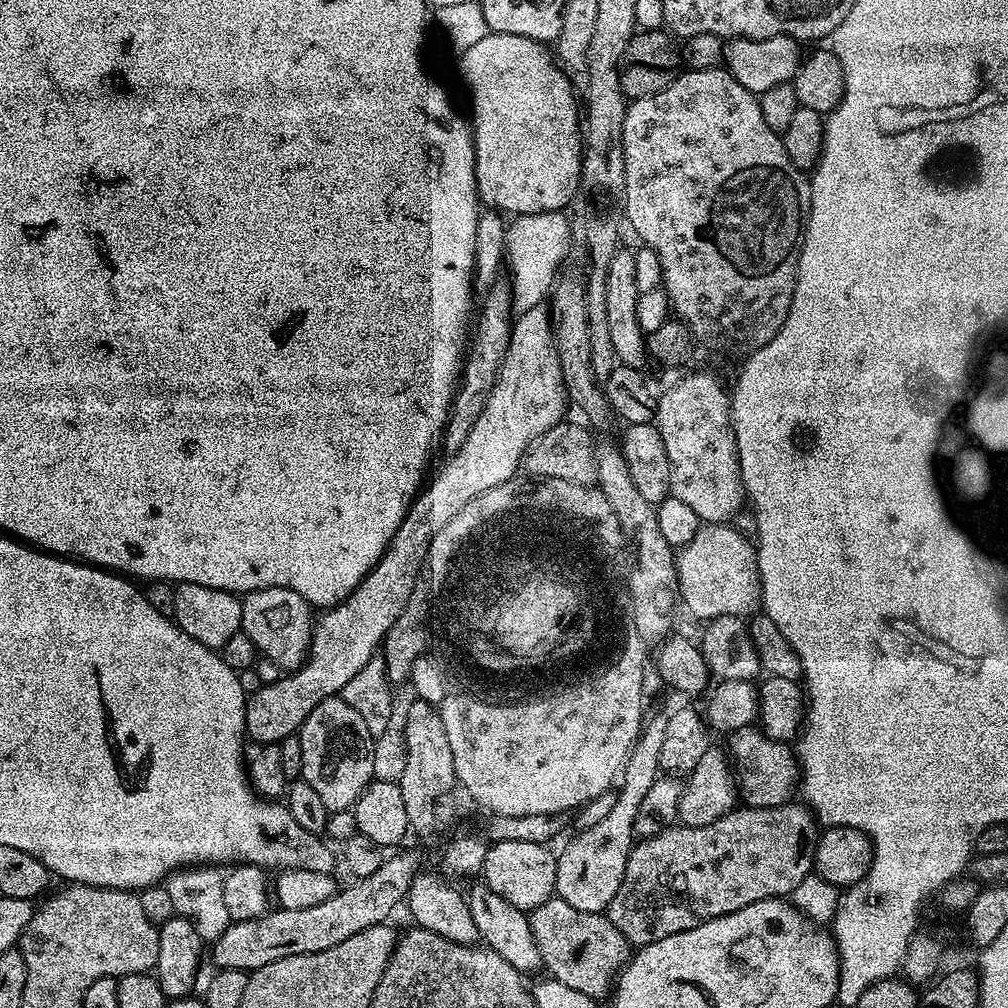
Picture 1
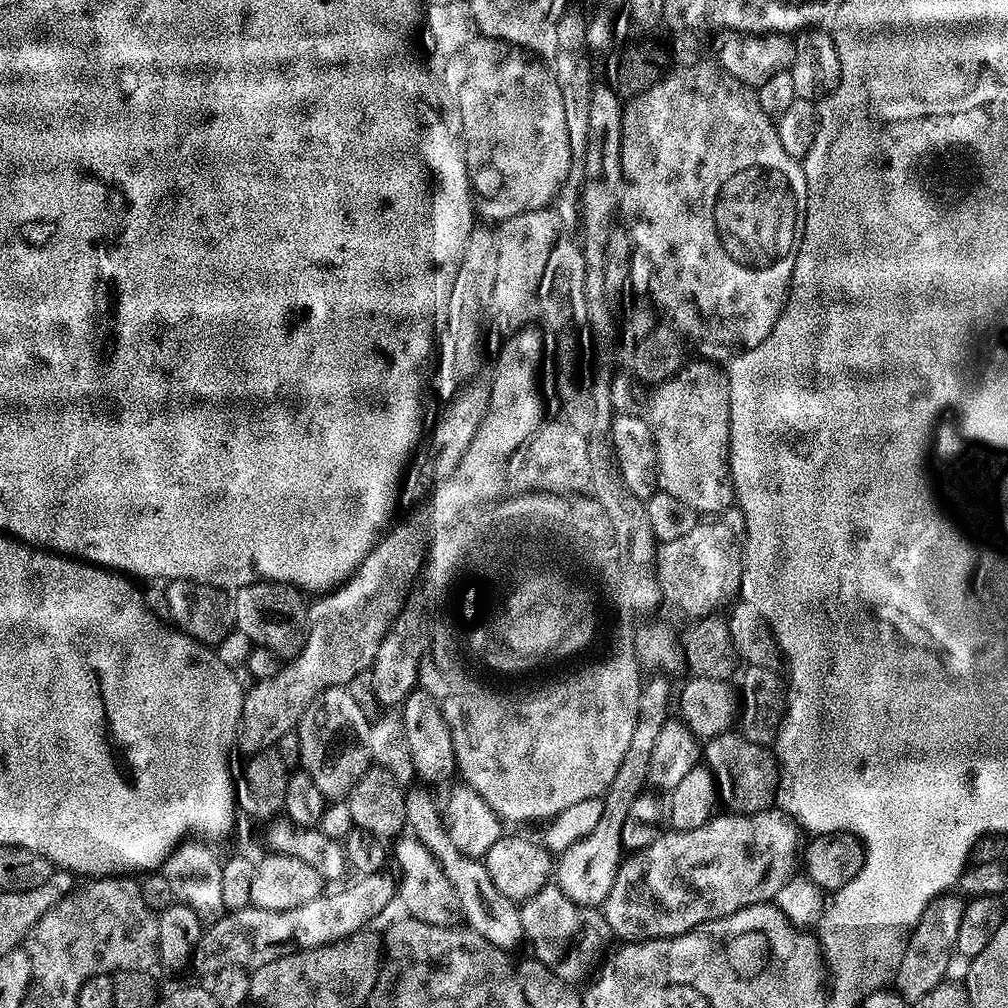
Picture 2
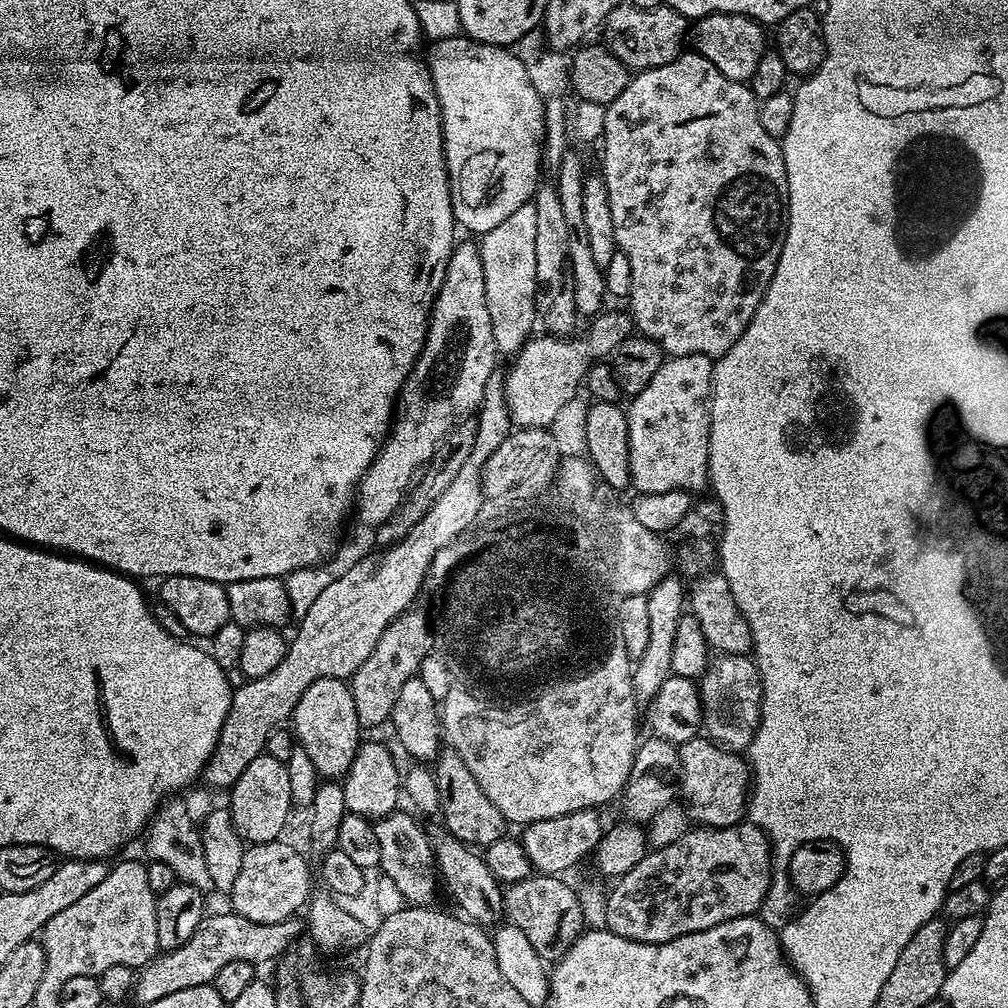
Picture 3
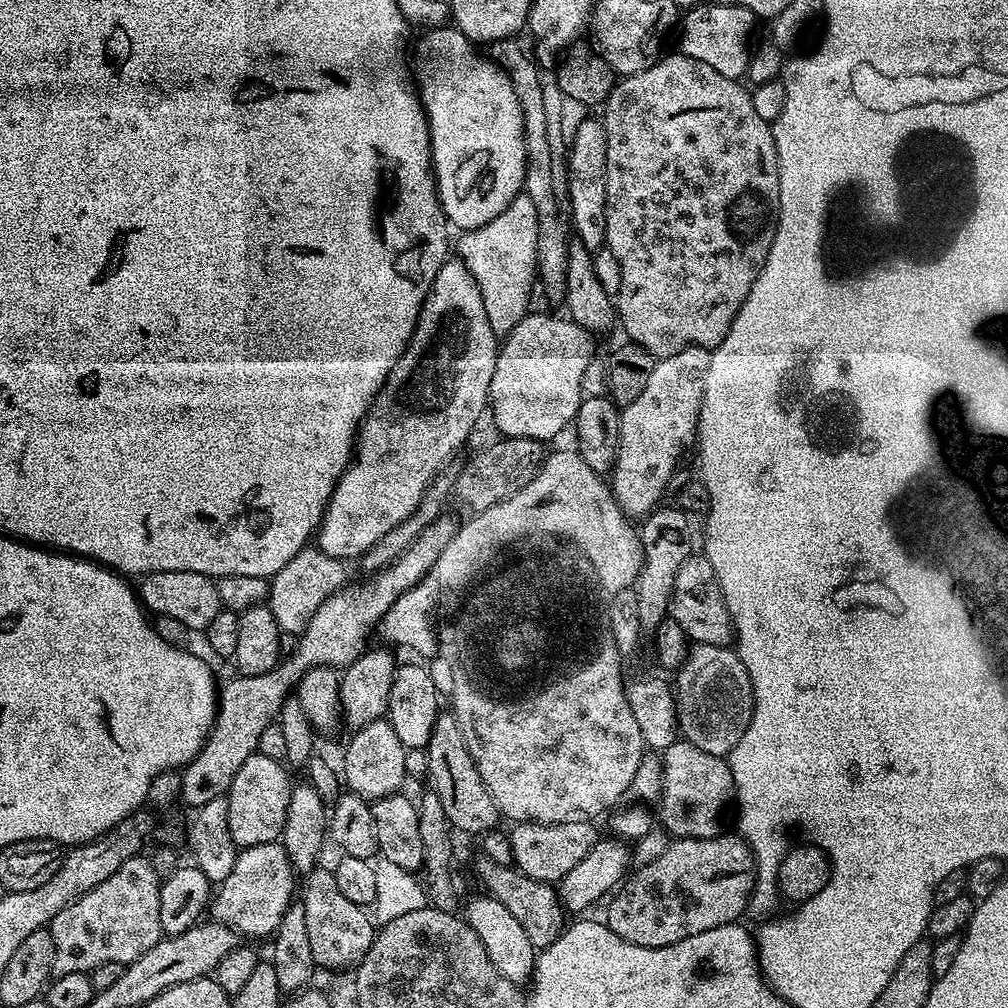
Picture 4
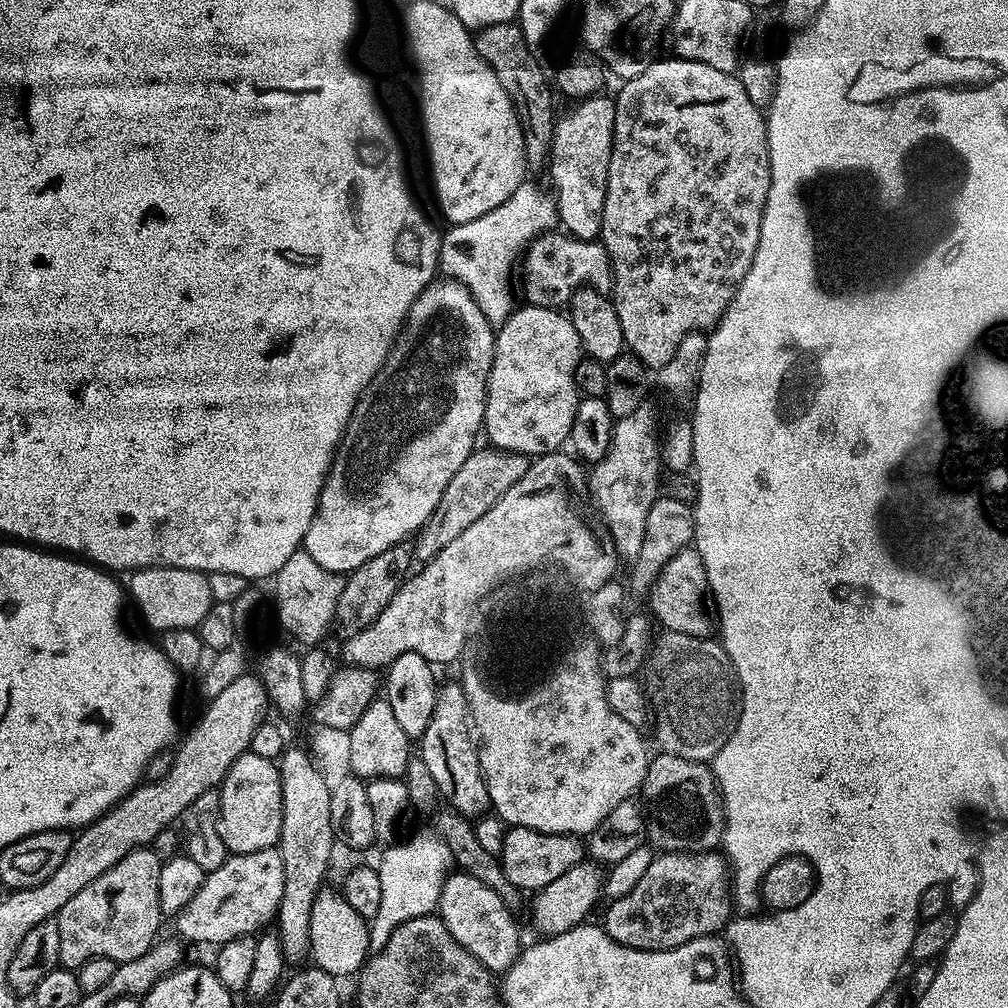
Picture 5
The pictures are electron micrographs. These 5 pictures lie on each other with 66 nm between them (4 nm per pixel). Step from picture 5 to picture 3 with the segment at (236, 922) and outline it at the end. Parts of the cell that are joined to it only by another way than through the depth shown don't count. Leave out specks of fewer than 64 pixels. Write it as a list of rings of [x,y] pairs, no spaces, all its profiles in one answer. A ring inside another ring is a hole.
[[[281,838],[245,847],[242,870],[238,870],[238,878],[234,880],[230,893],[231,911],[237,912],[242,918],[248,918],[250,922],[273,924],[293,919],[297,915],[296,911],[299,908],[301,911],[308,904],[314,888],[312,868],[305,853],[287,844],[286,840]]]

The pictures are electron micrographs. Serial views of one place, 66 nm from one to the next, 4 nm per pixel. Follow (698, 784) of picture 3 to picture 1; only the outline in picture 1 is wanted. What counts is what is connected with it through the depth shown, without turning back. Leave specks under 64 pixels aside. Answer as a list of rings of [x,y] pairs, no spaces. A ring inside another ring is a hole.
[[[756,726],[735,729],[730,739],[728,748],[732,751],[730,760],[734,765],[739,799],[750,808],[777,808],[780,804],[789,803],[800,779],[795,751],[785,741],[772,739]]]

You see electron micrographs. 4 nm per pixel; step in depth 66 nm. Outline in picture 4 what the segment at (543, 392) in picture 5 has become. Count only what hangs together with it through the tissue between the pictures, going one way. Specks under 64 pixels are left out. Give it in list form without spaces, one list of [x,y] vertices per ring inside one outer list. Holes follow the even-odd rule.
[[[533,311],[522,318],[514,330],[503,337],[494,366],[494,378],[490,382],[488,398],[490,416],[496,423],[501,437],[530,438],[541,442],[549,442],[564,427],[571,425],[576,418],[582,399],[582,374],[586,374],[586,366],[597,359],[597,337],[584,329],[575,321],[560,316],[543,316]]]

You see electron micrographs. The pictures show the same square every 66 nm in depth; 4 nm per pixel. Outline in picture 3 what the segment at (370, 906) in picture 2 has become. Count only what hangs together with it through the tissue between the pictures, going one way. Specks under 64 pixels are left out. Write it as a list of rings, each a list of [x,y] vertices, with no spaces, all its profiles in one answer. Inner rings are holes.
[[[231,910],[220,912],[217,916],[205,915],[198,930],[194,930],[190,942],[182,942],[182,946],[169,952],[161,951],[149,964],[136,972],[136,983],[132,986],[131,999],[144,1006],[151,1006],[154,1002],[158,1002],[158,998],[174,994],[174,990],[190,990],[190,986],[211,984],[218,970],[222,970],[222,966],[235,960],[250,962],[257,966],[263,966],[267,960],[276,962],[299,938],[300,930],[302,934],[302,924],[298,921],[299,919],[293,918],[273,924],[250,922],[248,918],[242,918]]]

